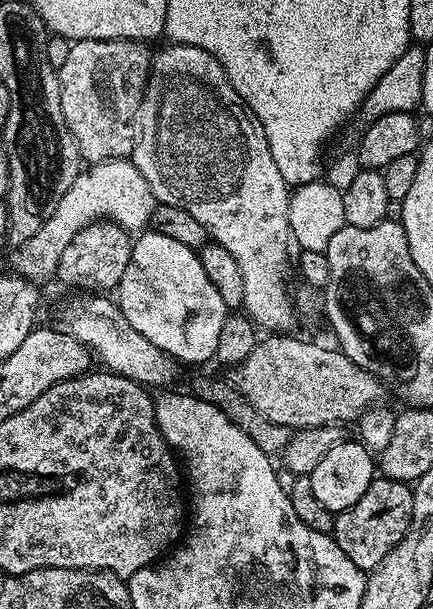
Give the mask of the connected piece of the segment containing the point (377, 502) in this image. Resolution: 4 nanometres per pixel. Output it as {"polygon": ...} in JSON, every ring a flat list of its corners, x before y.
{"polygon":[[377,476,362,492,358,504,346,508,334,518,334,537,338,548,356,567,365,572,376,570,386,556,406,536,412,515,413,487,393,478]]}

